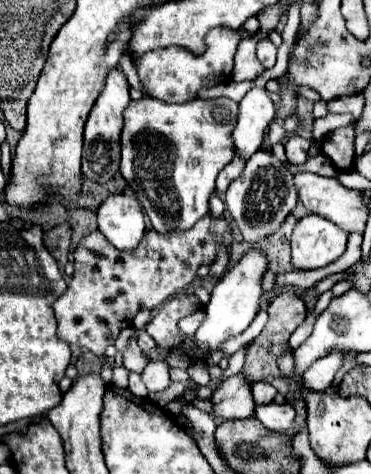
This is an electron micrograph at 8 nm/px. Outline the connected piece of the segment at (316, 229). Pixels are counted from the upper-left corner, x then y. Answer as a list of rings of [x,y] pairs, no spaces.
[[[306,214],[292,232],[292,266],[298,270],[314,270],[338,260],[346,250],[348,234],[330,220]]]

